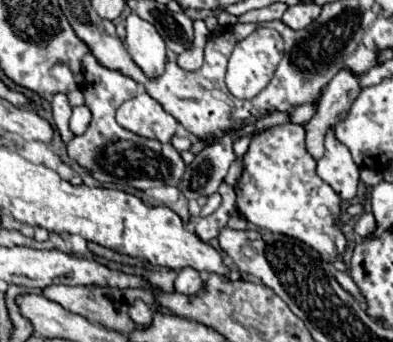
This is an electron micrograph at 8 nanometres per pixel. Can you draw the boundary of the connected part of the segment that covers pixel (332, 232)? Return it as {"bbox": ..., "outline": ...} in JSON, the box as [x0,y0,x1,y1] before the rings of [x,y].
{"bbox":[235,123,345,259],"outline":[[[297,123],[277,125],[253,135],[243,155],[243,175],[235,183],[237,209],[255,227],[303,241],[331,259],[345,251],[345,237],[337,227],[339,195],[315,173],[315,159],[305,149],[305,129]]]}

